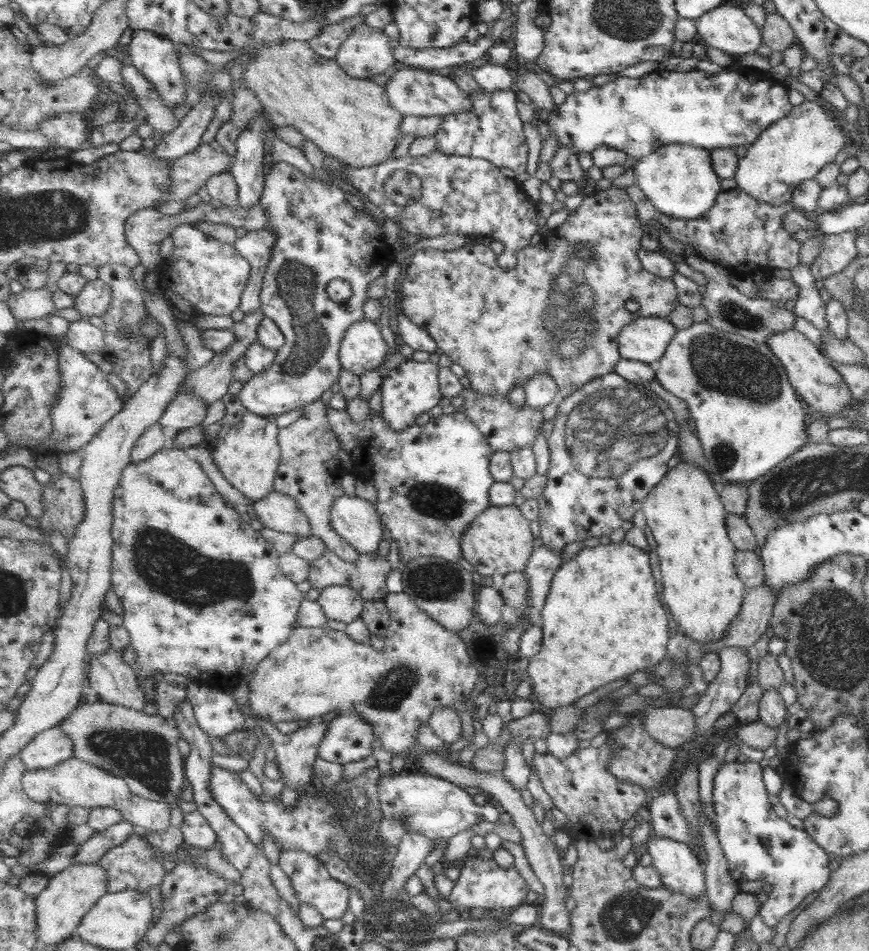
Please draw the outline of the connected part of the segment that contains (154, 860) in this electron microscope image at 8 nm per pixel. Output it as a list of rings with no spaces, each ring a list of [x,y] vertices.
[[[134,833],[128,841],[122,845],[114,847],[106,853],[106,856],[99,863],[101,868],[106,870],[109,877],[109,893],[120,893],[130,890],[139,892],[150,892],[155,886],[164,885],[166,876],[166,866],[160,856],[152,850],[152,843],[146,838]]]

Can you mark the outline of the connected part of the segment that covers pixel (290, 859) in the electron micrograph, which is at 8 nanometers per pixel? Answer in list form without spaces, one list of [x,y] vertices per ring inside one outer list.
[[[302,849],[285,850],[281,853],[279,866],[293,882],[293,888],[301,903],[315,907],[324,920],[344,918],[344,914],[350,908],[350,902],[348,902],[350,888],[330,874],[330,870],[324,864],[324,859],[320,859],[318,855],[310,854]]]

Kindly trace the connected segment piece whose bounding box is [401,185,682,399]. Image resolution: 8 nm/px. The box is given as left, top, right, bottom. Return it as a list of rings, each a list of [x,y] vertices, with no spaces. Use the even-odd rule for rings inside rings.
[[[605,185],[599,195],[585,199],[580,208],[571,212],[563,225],[547,234],[543,238],[542,245],[530,245],[522,250],[518,256],[519,263],[516,268],[508,270],[500,266],[500,255],[496,254],[490,245],[476,242],[458,250],[420,249],[410,259],[408,274],[403,282],[402,308],[404,310],[401,314],[409,316],[412,322],[418,323],[418,326],[424,326],[430,334],[433,334],[439,342],[439,348],[466,371],[471,381],[472,391],[477,391],[489,398],[509,397],[518,387],[526,387],[536,373],[548,372],[559,384],[559,395],[566,399],[570,397],[570,394],[574,395],[582,387],[589,385],[590,382],[616,371],[618,363],[623,359],[620,334],[626,326],[642,317],[669,318],[682,304],[677,284],[672,279],[664,279],[662,275],[650,273],[642,263],[640,248],[644,248],[644,238],[648,232],[650,231],[647,225],[639,217],[637,202],[634,202],[628,190]],[[628,300],[637,300],[640,303],[640,309],[630,312]]]

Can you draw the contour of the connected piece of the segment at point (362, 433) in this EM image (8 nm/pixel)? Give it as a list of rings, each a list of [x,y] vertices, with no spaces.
[[[329,408],[329,422],[333,424],[334,431],[337,437],[341,440],[341,448],[348,453],[351,458],[351,470],[357,473],[358,481],[369,482],[372,480],[374,486],[377,488],[377,507],[380,511],[382,519],[386,527],[391,531],[394,539],[399,544],[399,556],[402,562],[410,564],[416,558],[424,557],[442,557],[450,560],[453,563],[460,563],[462,558],[465,558],[463,550],[463,534],[470,529],[474,520],[478,518],[490,505],[492,500],[490,498],[490,491],[496,483],[497,479],[493,475],[491,465],[493,462],[493,455],[496,450],[490,445],[490,440],[478,429],[473,419],[465,413],[458,412],[457,414],[443,414],[438,418],[432,418],[431,421],[424,426],[410,426],[408,430],[395,430],[387,421],[386,418],[376,412],[372,412],[369,418],[359,424],[354,421],[348,410],[336,410],[336,408]]]

